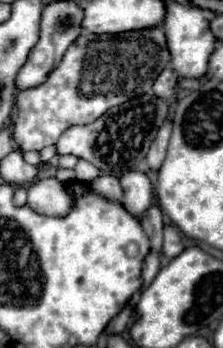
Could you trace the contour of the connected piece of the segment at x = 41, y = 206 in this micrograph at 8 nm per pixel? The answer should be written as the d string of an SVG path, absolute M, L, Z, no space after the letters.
M45 178L35 182L27 190L27 204L45 216L67 216L73 206L73 198L67 192L65 184L57 178Z

